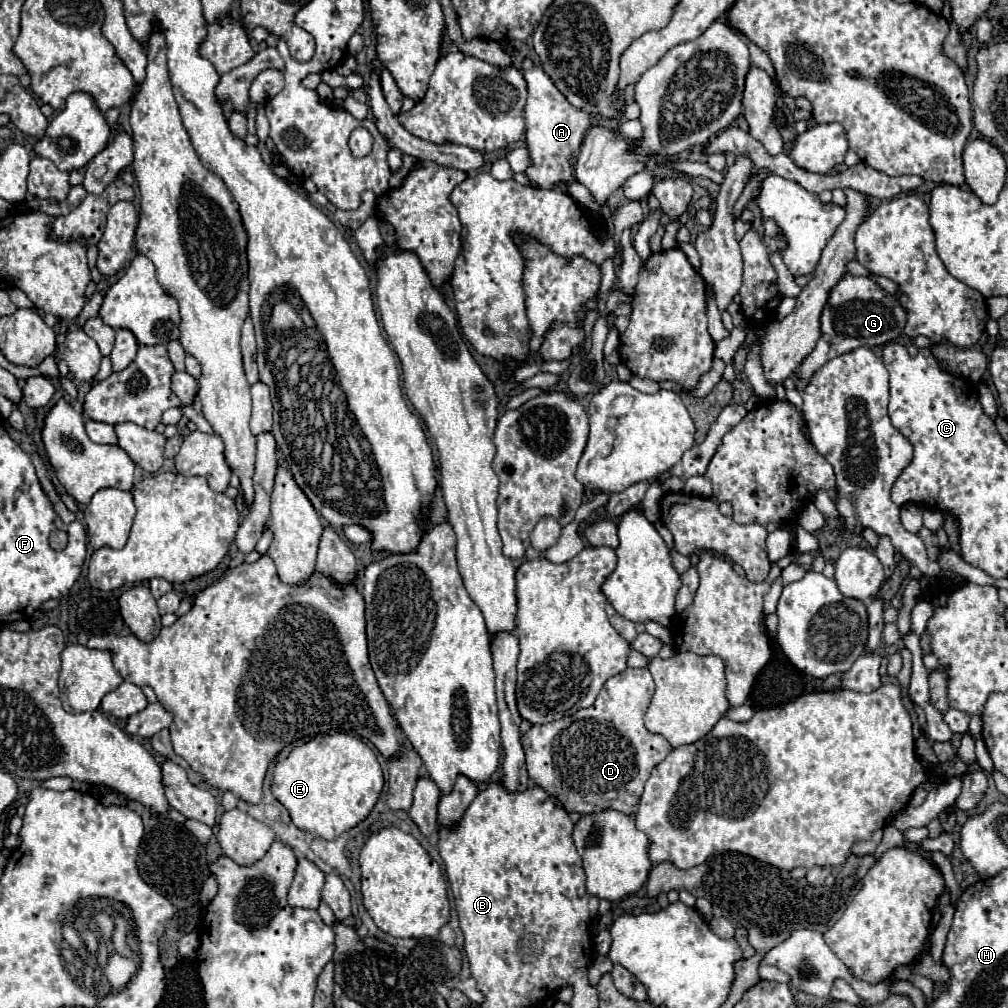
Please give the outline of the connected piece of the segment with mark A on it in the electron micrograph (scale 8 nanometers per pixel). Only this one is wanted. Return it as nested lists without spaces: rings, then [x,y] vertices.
[[[524,60],[522,66],[524,78],[528,82],[528,100],[526,100],[526,148],[530,150],[530,170],[526,170],[526,176],[534,188],[546,188],[546,190],[558,190],[566,192],[568,184],[574,180],[572,176],[572,156],[578,154],[582,140],[590,128],[590,114],[584,110],[578,110],[576,106],[570,106],[562,92],[550,82],[548,74],[534,66],[532,60]]]

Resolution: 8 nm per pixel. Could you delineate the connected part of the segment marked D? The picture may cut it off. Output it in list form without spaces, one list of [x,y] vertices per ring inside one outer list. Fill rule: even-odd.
[[[626,668],[622,674],[606,680],[596,702],[590,708],[578,710],[572,716],[560,718],[550,724],[532,726],[522,734],[522,748],[526,754],[526,770],[530,780],[544,788],[550,796],[556,796],[568,812],[592,814],[598,810],[614,808],[622,814],[636,814],[638,800],[644,784],[654,766],[658,766],[672,750],[670,742],[660,734],[650,734],[644,726],[644,714],[654,694],[654,680],[648,668]]]

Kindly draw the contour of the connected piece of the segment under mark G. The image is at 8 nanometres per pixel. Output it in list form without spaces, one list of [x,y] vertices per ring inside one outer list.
[[[846,274],[830,292],[830,300],[826,308],[822,310],[822,336],[816,344],[816,348],[806,356],[806,360],[798,368],[796,388],[802,390],[814,370],[824,366],[830,358],[836,358],[844,352],[856,350],[860,346],[880,346],[896,340],[904,326],[906,326],[906,310],[898,302],[896,296],[884,292],[874,280],[864,276],[852,276]]]

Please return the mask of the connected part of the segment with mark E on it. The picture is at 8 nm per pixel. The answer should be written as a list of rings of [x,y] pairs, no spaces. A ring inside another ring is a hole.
[[[343,732],[318,735],[306,744],[294,748],[286,760],[280,760],[276,764],[272,776],[272,794],[288,808],[292,822],[300,830],[310,832],[314,838],[324,840],[334,840],[342,832],[360,824],[376,806],[382,788],[384,788],[384,776],[376,754],[360,737]]]

